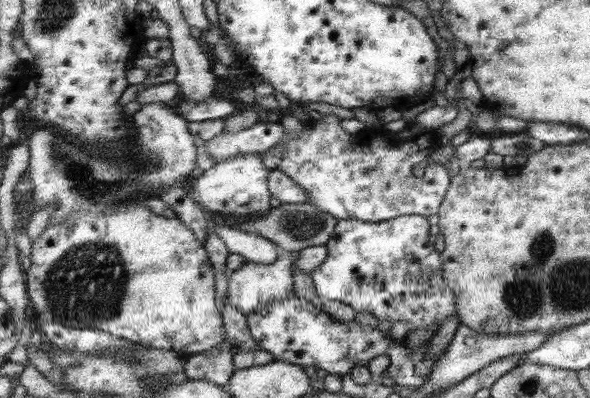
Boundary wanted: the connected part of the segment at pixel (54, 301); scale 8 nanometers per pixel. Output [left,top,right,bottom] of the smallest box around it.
[26,202,224,357]

